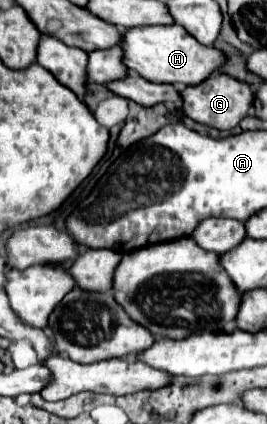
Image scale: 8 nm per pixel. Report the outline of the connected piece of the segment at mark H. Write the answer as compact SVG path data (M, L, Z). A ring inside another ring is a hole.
M152 25L152 27L134 27L120 31L120 47L124 51L122 63L154 83L172 83L172 85L198 85L208 75L212 75L222 63L222 51L198 43L190 33L180 25Z

